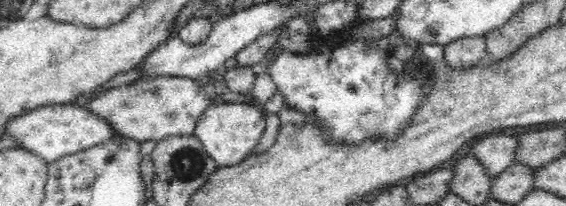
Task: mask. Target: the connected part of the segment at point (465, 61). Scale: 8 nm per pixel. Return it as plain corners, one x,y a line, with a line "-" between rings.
484,35
463,37
444,46
443,59
448,67
474,67
485,62
487,57

